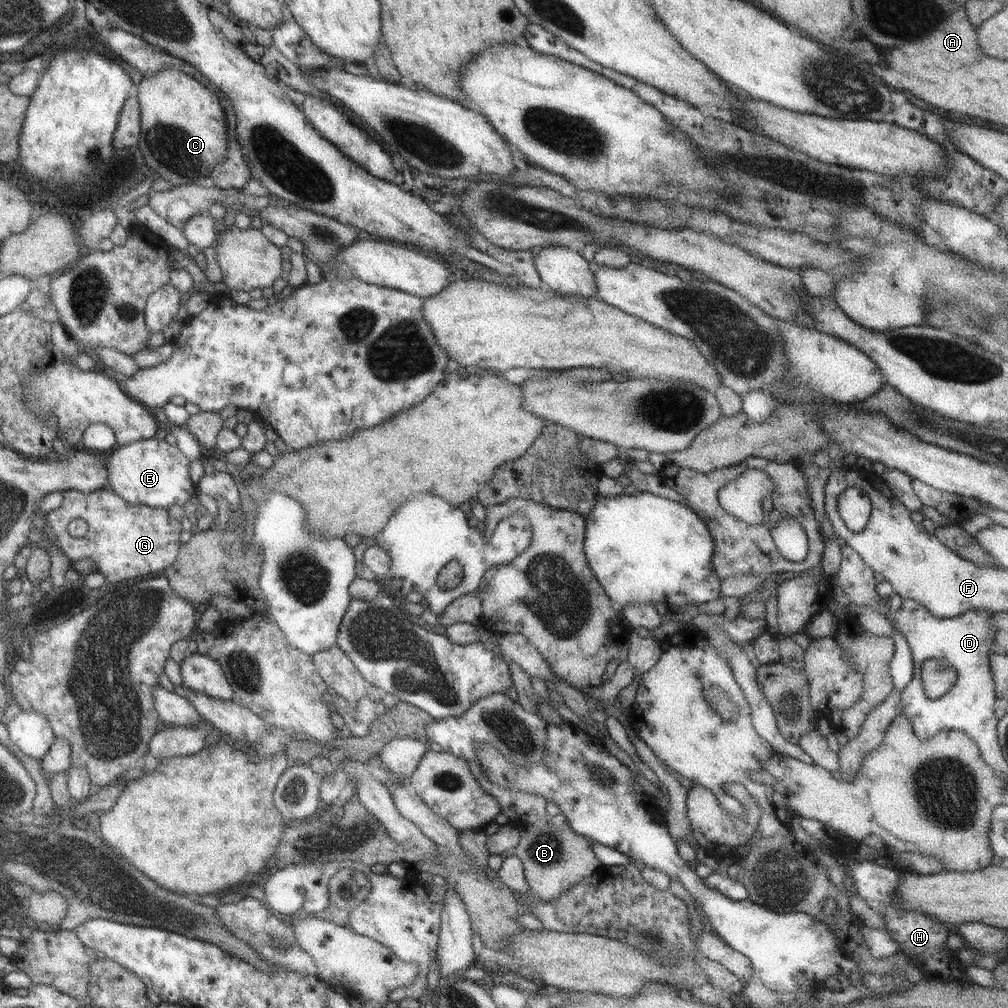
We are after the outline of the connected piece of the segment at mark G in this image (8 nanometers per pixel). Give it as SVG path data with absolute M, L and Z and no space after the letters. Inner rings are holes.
M103 487L87 494L75 489L62 493L59 507L42 515L45 529L69 561L91 558L97 572L104 576L105 582L119 582L135 576L159 572L175 562L181 542L182 532L178 520L169 517L166 508L153 508L144 504L127 504L117 496L113 489ZM80 518L88 525L83 537L71 537L66 532L67 524Z

